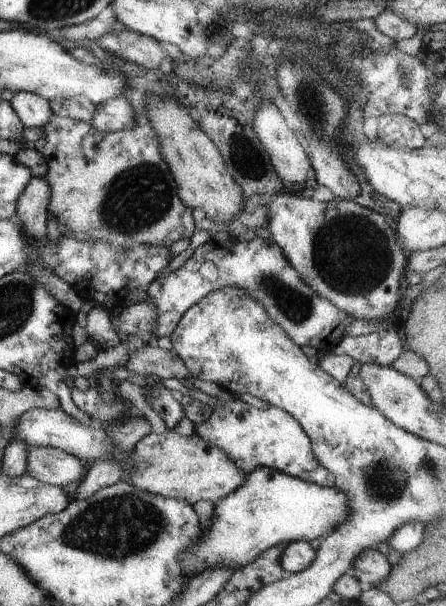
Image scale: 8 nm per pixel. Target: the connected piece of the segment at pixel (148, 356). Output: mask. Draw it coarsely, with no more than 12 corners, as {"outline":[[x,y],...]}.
{"outline":[[144,345],[125,367],[142,377],[189,377],[172,349]]}

